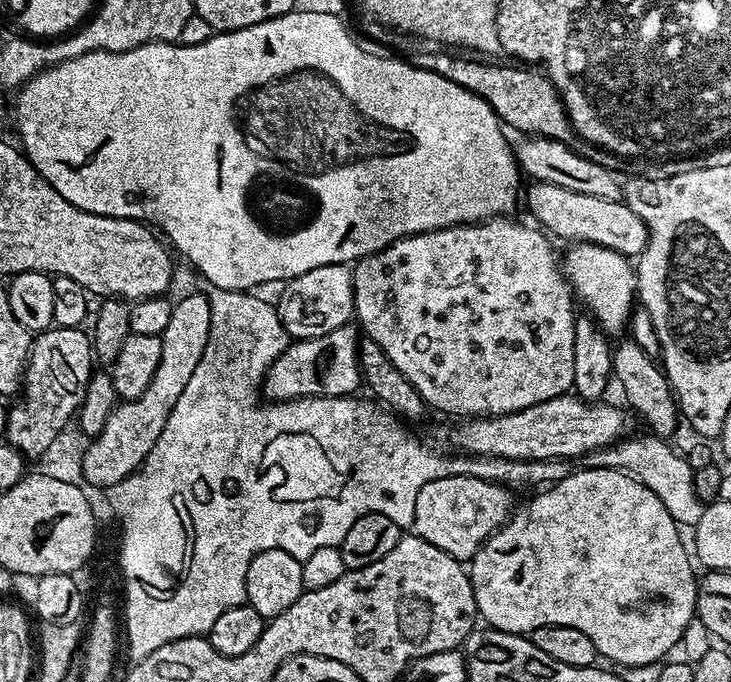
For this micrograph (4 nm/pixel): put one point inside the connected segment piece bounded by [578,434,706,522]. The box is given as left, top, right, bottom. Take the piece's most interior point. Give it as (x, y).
(649, 459)

